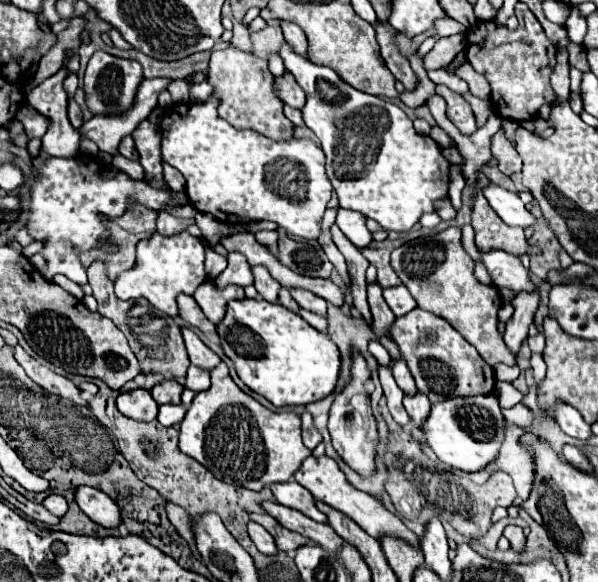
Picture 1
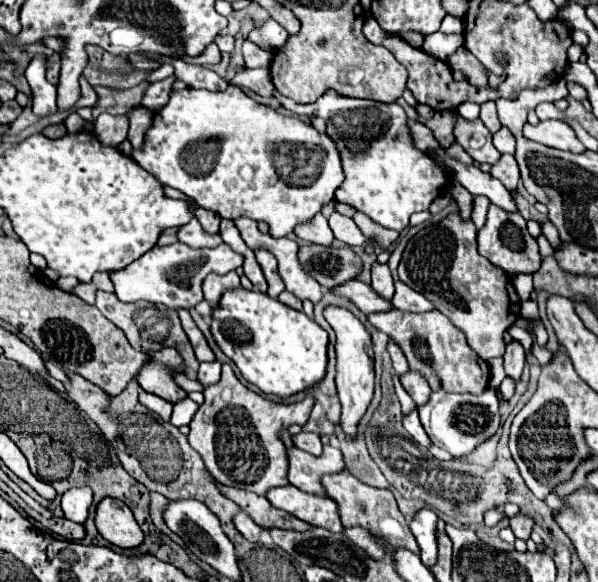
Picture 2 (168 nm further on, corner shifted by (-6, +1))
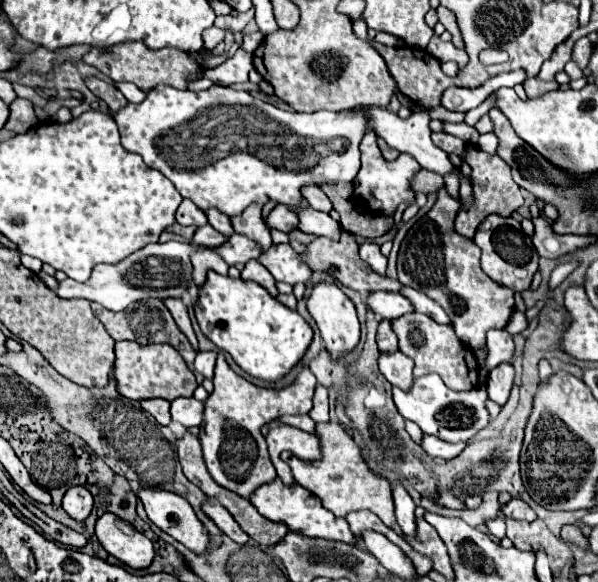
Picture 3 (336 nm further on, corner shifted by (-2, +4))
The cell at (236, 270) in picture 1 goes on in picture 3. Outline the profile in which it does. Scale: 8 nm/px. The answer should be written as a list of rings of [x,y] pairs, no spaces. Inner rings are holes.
[[[251,260],[249,264],[245,264],[243,272],[241,272],[241,278],[243,280],[253,280],[257,284],[261,284],[271,296],[277,296],[277,288],[275,288],[275,280],[273,276],[269,274],[269,270],[265,270],[265,266],[261,266],[257,260]]]

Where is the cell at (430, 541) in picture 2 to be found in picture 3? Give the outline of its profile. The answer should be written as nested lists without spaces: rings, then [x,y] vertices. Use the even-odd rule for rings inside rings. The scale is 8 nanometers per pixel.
[[[401,482],[391,484],[393,490],[393,504],[395,504],[395,518],[397,524],[405,534],[413,534],[415,530],[415,502],[407,494],[405,486]]]

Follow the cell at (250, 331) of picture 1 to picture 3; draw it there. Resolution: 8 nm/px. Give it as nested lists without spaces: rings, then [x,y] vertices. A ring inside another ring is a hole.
[[[213,270],[207,272],[207,280],[199,290],[199,300],[193,306],[195,310],[195,318],[197,324],[201,328],[201,332],[221,350],[229,352],[231,358],[251,376],[261,378],[261,380],[279,380],[281,376],[285,376],[305,354],[307,346],[311,344],[313,338],[313,330],[309,328],[309,324],[295,312],[289,310],[287,306],[283,306],[277,298],[269,296],[269,292],[265,292],[257,282],[245,282],[241,278],[231,278],[231,276],[221,276]]]

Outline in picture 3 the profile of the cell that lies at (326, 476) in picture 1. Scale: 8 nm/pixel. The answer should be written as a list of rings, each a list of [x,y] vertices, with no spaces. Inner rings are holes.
[[[279,420],[269,422],[267,446],[269,446],[269,456],[271,456],[271,462],[277,470],[277,476],[285,484],[293,484],[293,476],[291,476],[289,466],[279,458],[279,454],[283,450],[289,450],[289,452],[293,452],[293,454],[297,454],[299,458],[305,458],[305,460],[313,460],[313,458],[317,458],[317,454],[321,454],[319,442],[313,434],[307,434],[303,430],[287,426]]]

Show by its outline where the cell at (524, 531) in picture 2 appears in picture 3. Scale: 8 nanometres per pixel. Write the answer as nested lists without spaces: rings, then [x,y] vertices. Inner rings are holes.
[[[511,498],[507,504],[503,504],[503,514],[507,518],[515,518],[515,520],[527,520],[533,522],[537,518],[537,514],[519,498]]]

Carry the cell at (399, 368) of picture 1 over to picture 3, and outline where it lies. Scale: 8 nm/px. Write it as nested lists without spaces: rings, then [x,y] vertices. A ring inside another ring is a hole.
[[[381,320],[377,328],[377,344],[381,352],[393,352],[397,350],[397,336],[391,328],[391,320]]]

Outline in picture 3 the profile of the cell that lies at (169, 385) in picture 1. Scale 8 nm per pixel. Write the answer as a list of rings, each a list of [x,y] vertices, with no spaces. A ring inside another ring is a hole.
[[[115,342],[115,366],[113,366],[113,376],[117,380],[117,392],[129,400],[145,400],[145,398],[165,398],[165,400],[175,400],[179,396],[193,396],[197,382],[195,374],[187,368],[185,360],[181,354],[169,346],[169,344],[147,344],[141,346],[137,342]]]

